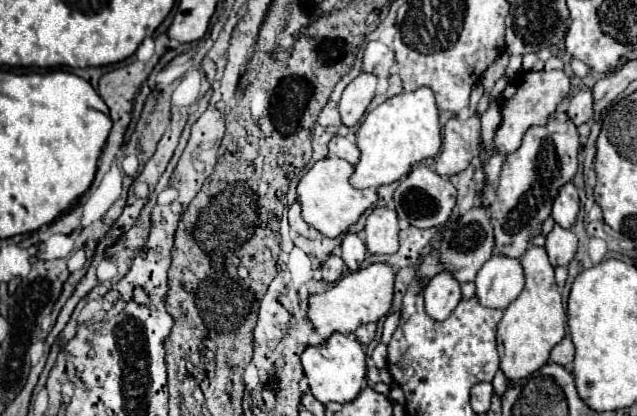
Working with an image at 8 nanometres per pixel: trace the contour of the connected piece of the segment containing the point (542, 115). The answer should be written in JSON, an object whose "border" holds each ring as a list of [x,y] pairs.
{"border":[[[525,71],[513,77],[501,97],[501,125],[495,131],[495,147],[509,155],[519,149],[523,133],[531,125],[545,125],[547,117],[555,113],[561,99],[569,93],[569,77],[563,71]]]}

